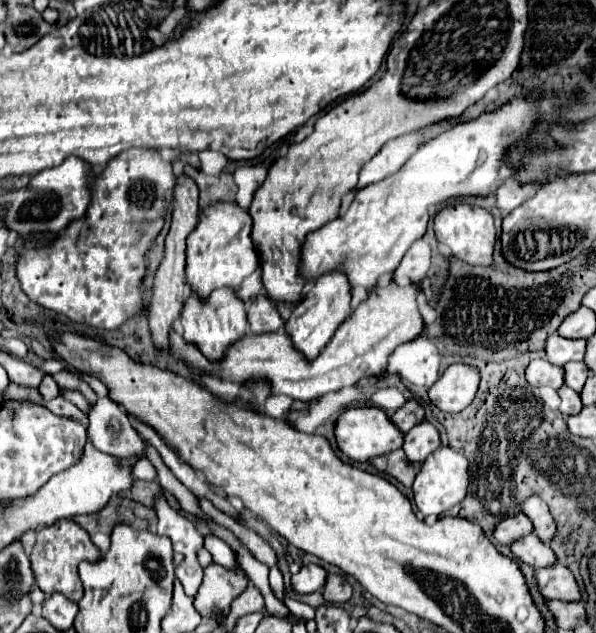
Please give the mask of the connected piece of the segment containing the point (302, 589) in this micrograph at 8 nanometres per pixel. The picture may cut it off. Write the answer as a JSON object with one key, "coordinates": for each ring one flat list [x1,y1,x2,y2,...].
{"coordinates":[[307,564,307,566,301,566,297,574,291,576,291,588,297,594,311,594,323,588,325,578,327,578,327,572,321,566]]}

